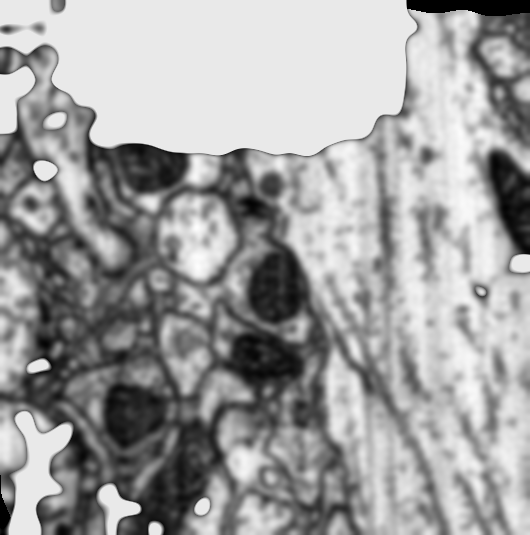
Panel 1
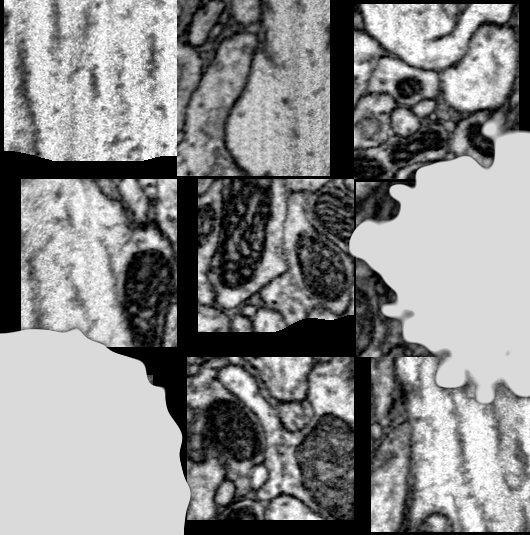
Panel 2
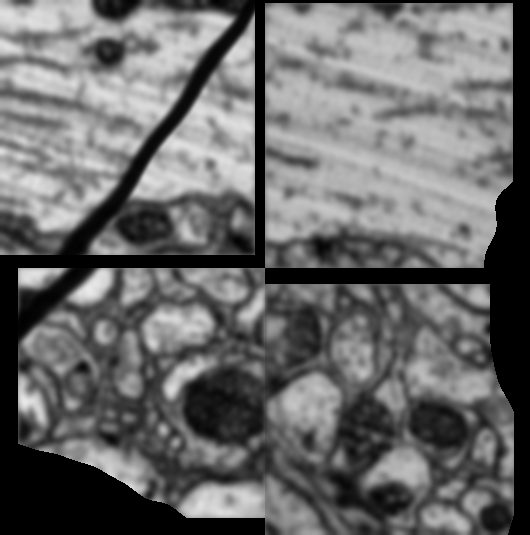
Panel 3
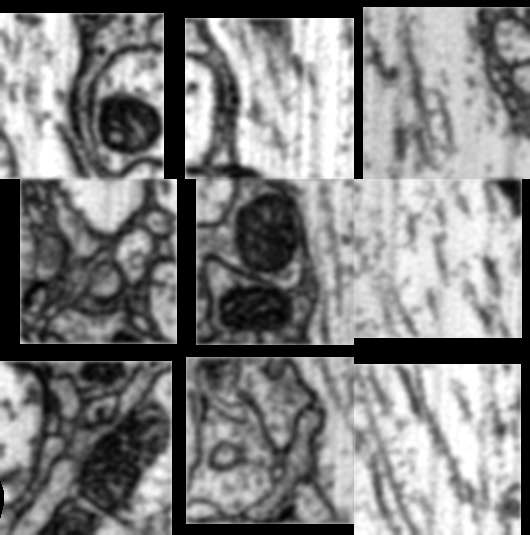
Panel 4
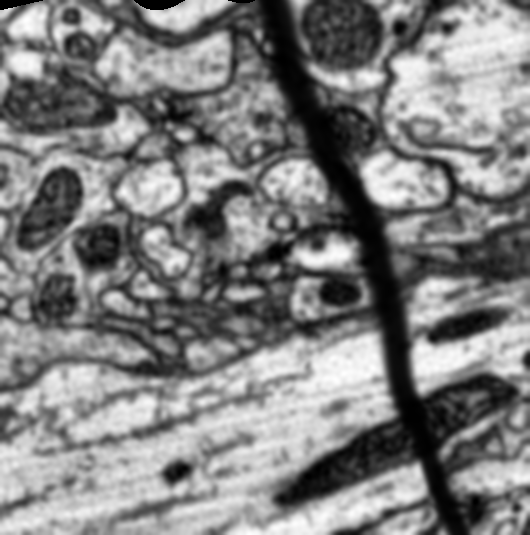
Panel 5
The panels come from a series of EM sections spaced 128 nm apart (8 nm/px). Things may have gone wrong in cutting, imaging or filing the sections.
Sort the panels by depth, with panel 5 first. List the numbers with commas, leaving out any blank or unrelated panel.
5, 2, 3, 1, 4

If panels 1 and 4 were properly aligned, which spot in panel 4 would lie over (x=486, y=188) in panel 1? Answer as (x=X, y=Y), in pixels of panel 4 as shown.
(x=472, y=168)

